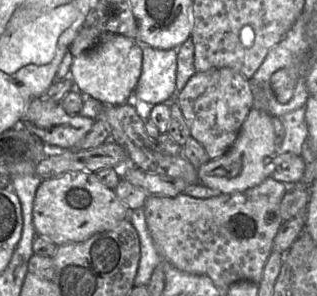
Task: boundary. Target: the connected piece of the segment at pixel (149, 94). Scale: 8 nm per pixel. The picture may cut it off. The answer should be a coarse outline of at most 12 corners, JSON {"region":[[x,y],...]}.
{"region":[[141,44],[134,94],[149,105],[176,91],[178,49]]}

